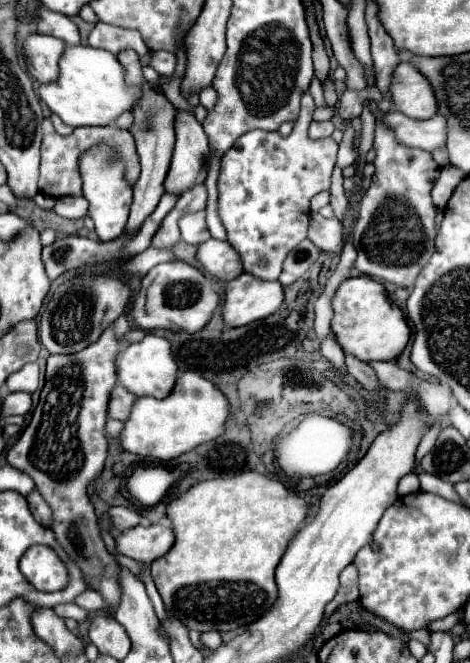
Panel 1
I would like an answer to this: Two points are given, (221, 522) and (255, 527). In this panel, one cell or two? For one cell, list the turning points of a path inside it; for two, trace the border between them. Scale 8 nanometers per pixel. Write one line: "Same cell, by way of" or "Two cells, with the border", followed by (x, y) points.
Same cell, by way of (237, 530)

